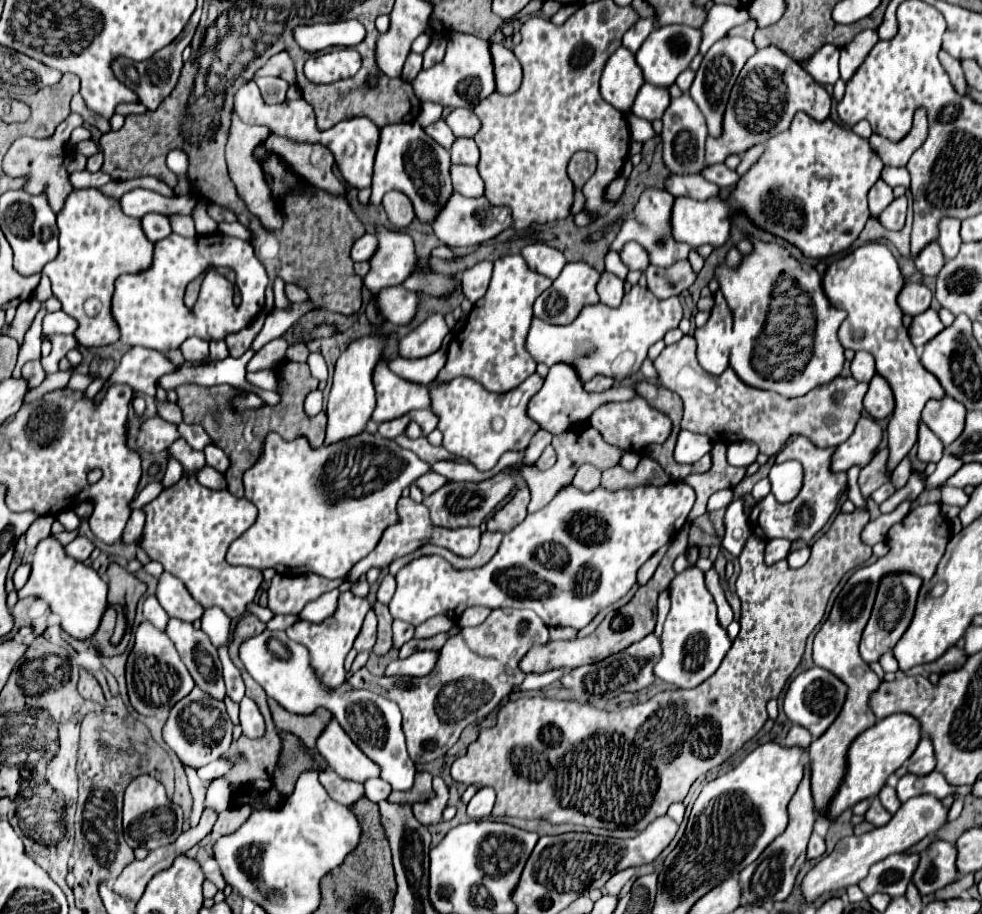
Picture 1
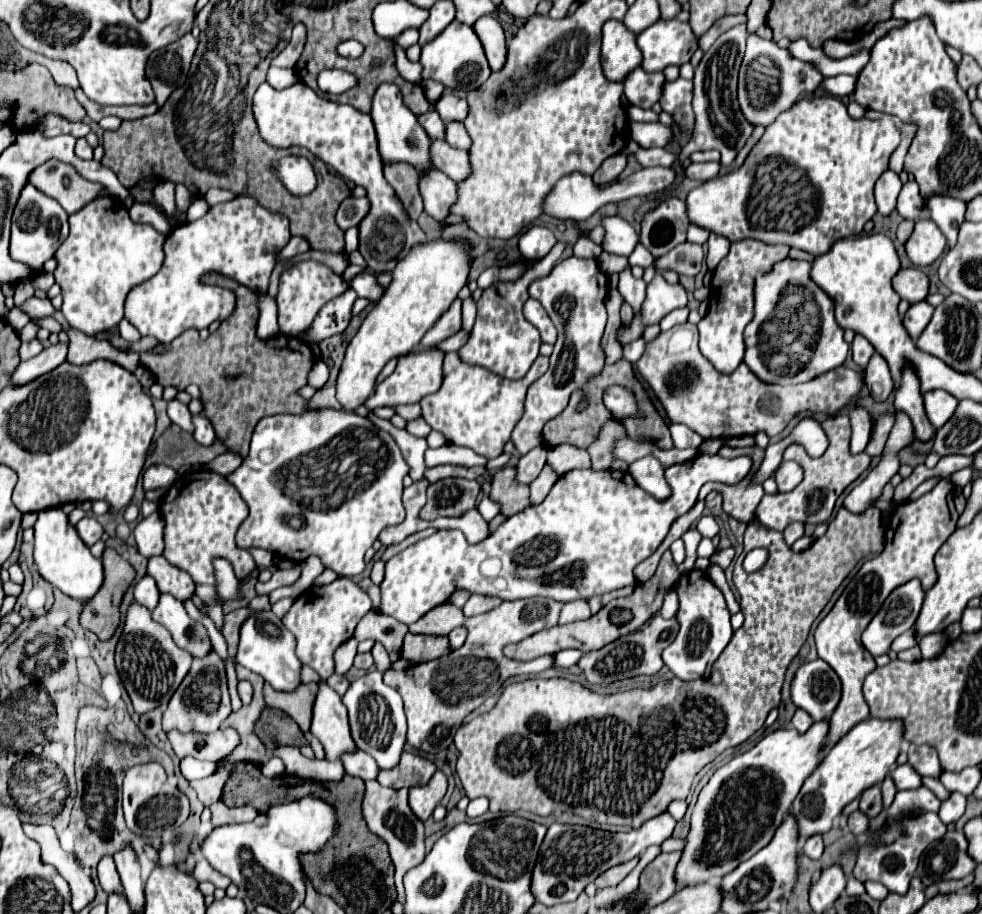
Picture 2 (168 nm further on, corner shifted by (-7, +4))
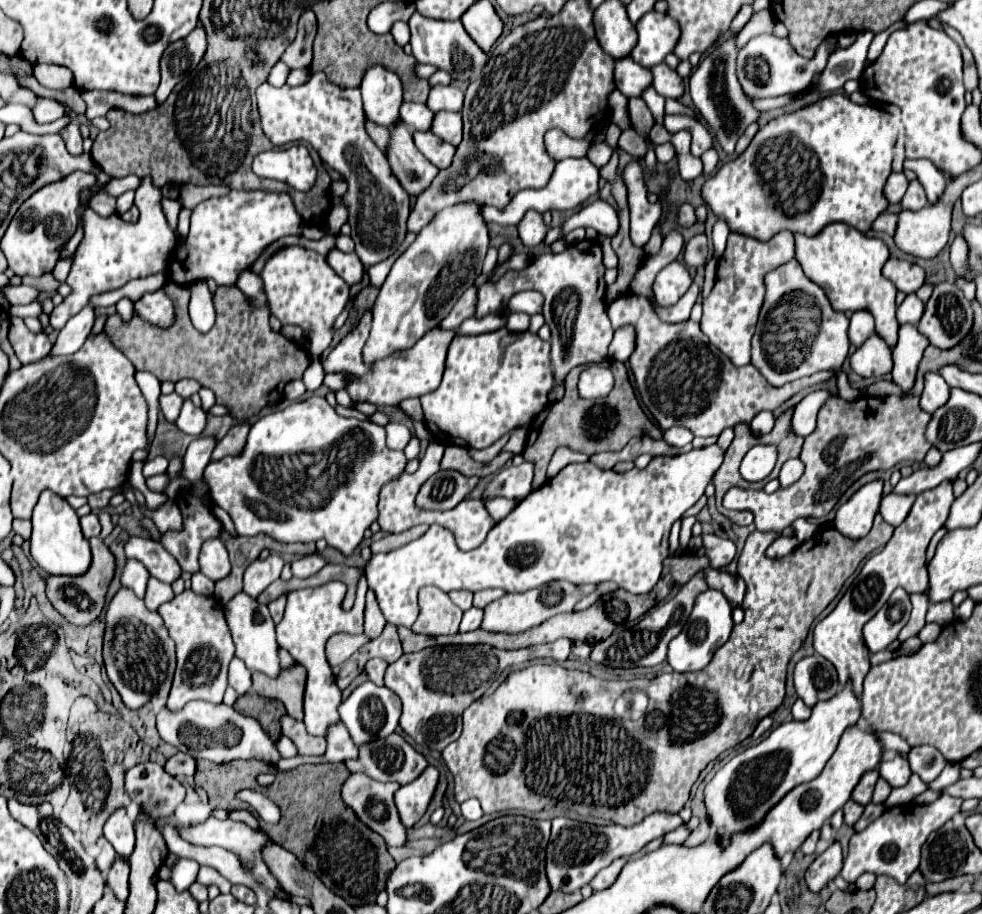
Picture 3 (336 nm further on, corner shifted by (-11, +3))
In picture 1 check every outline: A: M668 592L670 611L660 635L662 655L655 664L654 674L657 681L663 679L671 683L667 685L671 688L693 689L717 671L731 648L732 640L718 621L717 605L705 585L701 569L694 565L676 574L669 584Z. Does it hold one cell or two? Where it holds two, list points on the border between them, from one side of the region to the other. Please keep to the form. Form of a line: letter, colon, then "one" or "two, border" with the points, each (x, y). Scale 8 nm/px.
A: one

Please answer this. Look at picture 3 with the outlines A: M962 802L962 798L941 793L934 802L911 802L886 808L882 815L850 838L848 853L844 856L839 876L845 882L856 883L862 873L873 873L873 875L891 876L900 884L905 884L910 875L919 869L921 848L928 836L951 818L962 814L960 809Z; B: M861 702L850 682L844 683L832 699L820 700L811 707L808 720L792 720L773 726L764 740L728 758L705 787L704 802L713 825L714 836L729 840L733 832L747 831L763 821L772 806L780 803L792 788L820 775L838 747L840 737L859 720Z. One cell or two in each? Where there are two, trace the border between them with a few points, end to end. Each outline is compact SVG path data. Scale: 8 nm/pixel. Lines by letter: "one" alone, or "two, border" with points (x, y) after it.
A: one
B: one

